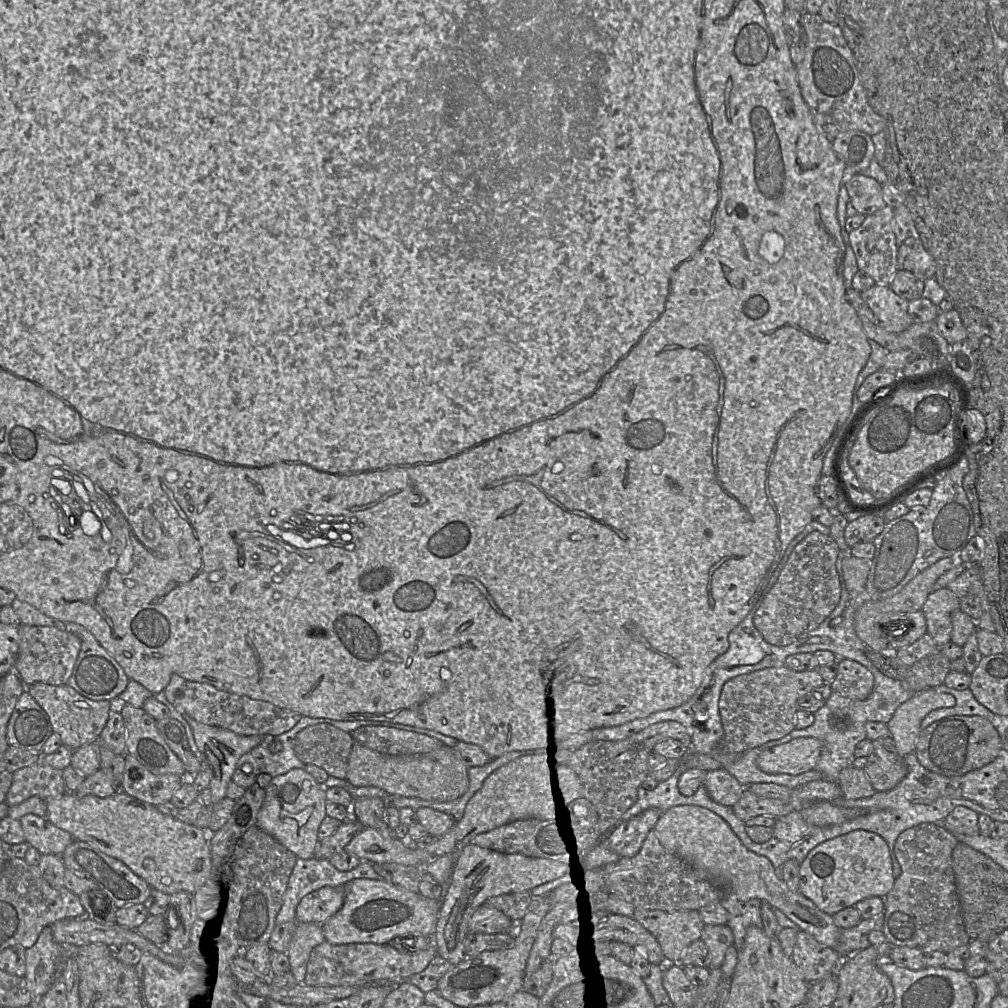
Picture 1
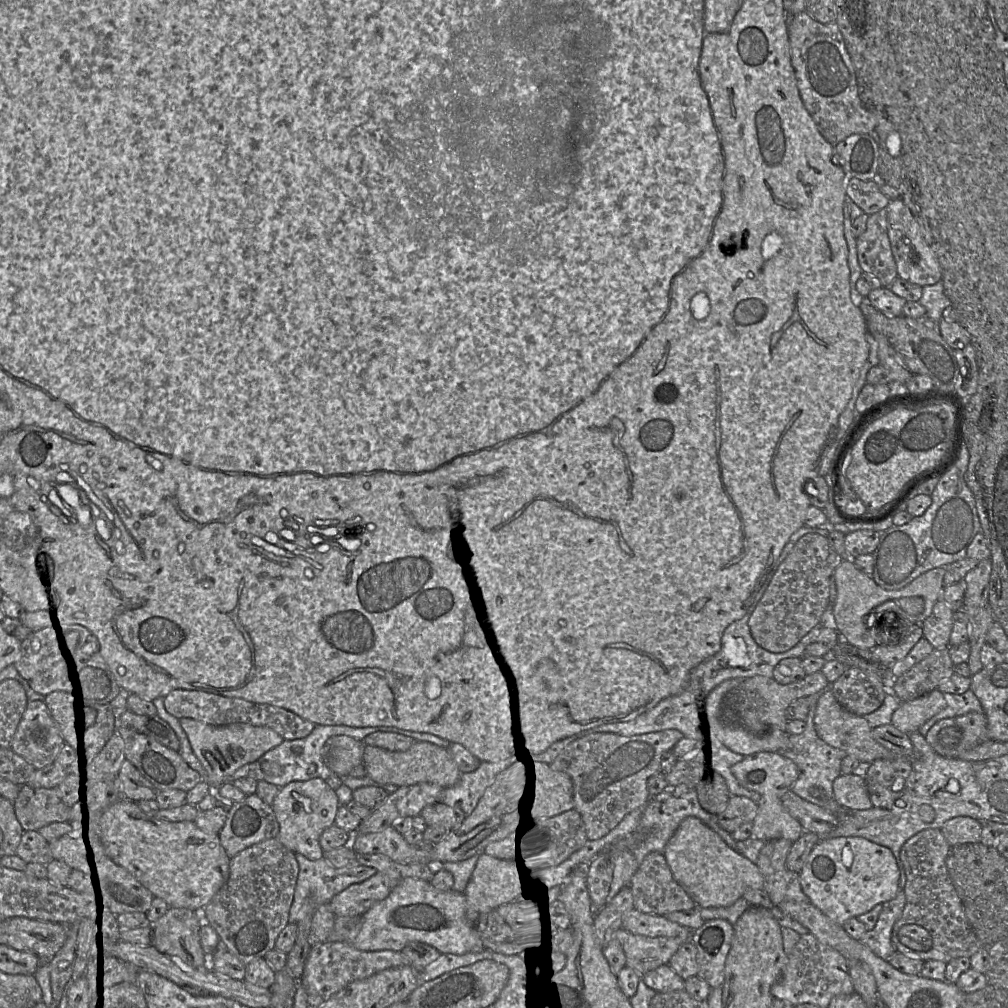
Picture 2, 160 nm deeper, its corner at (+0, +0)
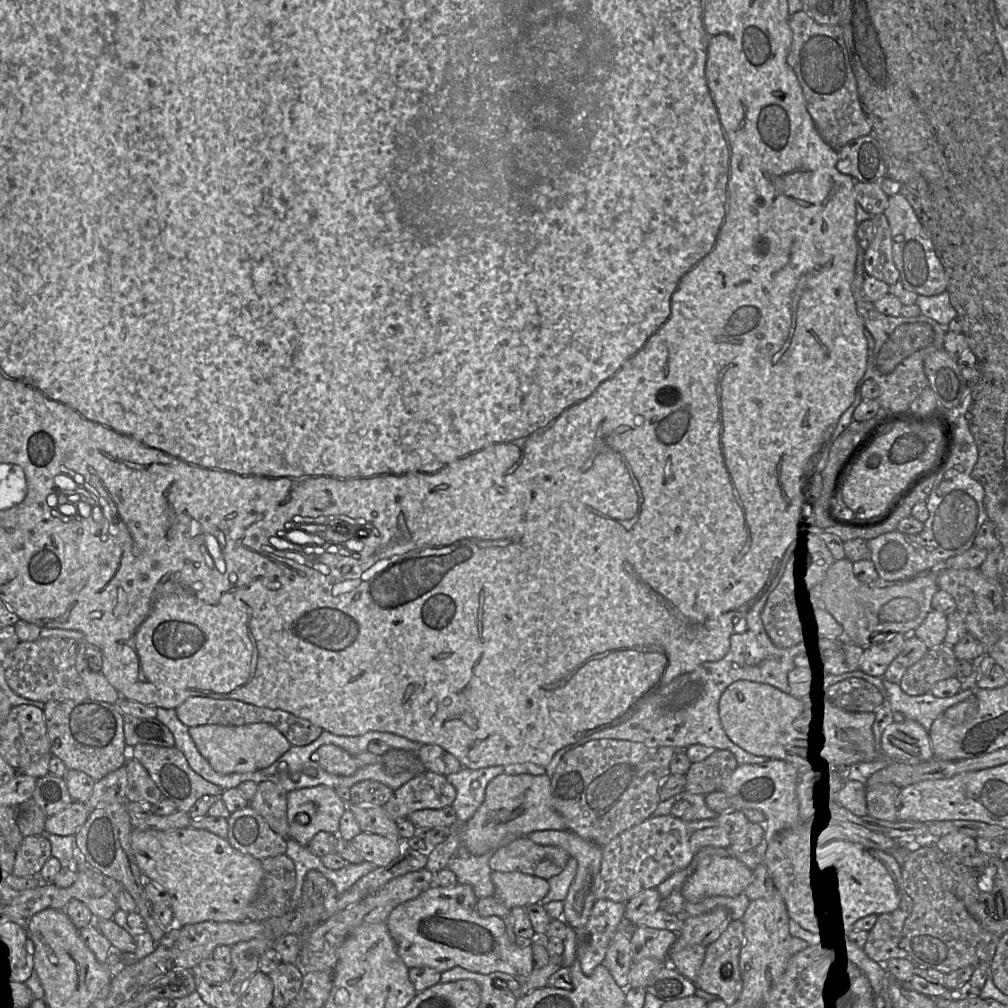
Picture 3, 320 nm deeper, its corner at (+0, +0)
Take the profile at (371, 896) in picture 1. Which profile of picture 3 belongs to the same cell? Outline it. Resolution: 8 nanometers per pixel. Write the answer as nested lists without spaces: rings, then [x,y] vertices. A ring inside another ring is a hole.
[[[457,883],[447,887],[434,884],[418,897],[397,905],[386,924],[405,965],[409,969],[429,967],[439,973],[462,967],[480,974],[528,975],[533,970],[531,945],[523,947],[511,943],[503,921],[497,916],[480,916],[476,903],[472,887]]]

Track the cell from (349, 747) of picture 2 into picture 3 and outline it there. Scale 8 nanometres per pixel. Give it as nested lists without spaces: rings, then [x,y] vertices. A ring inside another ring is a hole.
[[[334,744],[322,745],[317,753],[319,763],[327,772],[344,776],[352,775],[359,768],[380,761],[380,757],[370,751],[352,755]]]

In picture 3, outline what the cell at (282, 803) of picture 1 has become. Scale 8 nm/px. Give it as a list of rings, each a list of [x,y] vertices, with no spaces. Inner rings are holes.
[[[327,785],[306,787],[288,792],[290,837],[308,846],[320,831],[339,833],[340,820],[348,807],[334,788]],[[307,813],[310,822],[301,824],[297,815]]]

